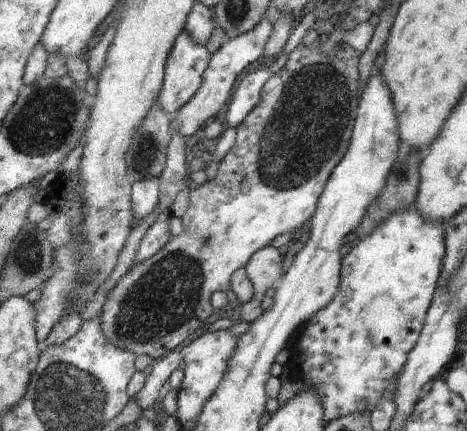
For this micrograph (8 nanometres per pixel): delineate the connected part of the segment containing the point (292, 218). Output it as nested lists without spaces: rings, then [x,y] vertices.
[[[342,42],[337,44],[333,52],[329,56],[325,56],[319,49],[319,46],[313,49],[307,48],[300,43],[288,56],[285,66],[277,73],[274,73],[267,84],[262,87],[260,92],[260,104],[253,108],[246,118],[239,124],[236,129],[235,142],[230,151],[218,163],[218,172],[213,180],[207,181],[199,187],[189,186],[189,207],[182,219],[183,231],[177,237],[173,237],[167,242],[152,258],[140,261],[130,267],[130,270],[121,276],[112,289],[107,292],[105,303],[99,316],[101,320],[101,329],[103,338],[110,344],[117,346],[120,350],[125,350],[135,354],[148,354],[154,361],[163,359],[168,356],[176,346],[180,346],[192,332],[196,332],[196,328],[203,326],[204,321],[210,318],[214,308],[210,303],[210,296],[214,292],[225,292],[229,288],[229,279],[232,274],[240,269],[245,269],[252,255],[270,245],[272,240],[278,234],[286,234],[287,232],[296,232],[299,235],[301,226],[311,220],[316,210],[318,199],[324,192],[325,184],[328,182],[330,175],[336,165],[343,159],[348,150],[355,116],[359,105],[359,56],[360,52],[351,47],[348,43]]]

